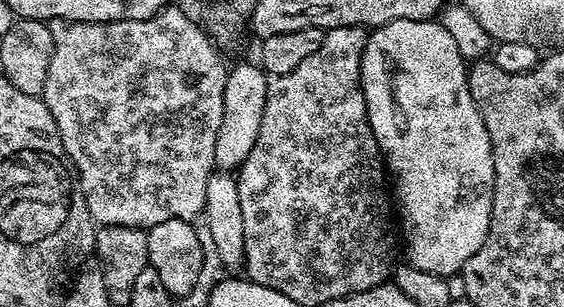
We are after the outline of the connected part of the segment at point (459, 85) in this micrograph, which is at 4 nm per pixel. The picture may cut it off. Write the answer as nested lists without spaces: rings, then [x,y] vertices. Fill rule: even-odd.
[[[421,19],[420,21],[392,21],[385,23],[383,27],[375,27],[369,32],[366,44],[364,45],[364,53],[362,54],[362,64],[360,65],[360,73],[362,74],[362,92],[364,93],[364,101],[366,102],[366,112],[368,113],[368,121],[372,125],[372,133],[378,142],[378,150],[381,151],[385,166],[388,168],[389,178],[394,179],[394,191],[392,187],[392,195],[396,200],[396,211],[402,214],[402,227],[400,223],[400,231],[406,234],[406,255],[409,266],[416,269],[424,269],[428,273],[436,273],[443,277],[457,275],[462,270],[462,266],[468,261],[468,257],[472,257],[472,253],[476,253],[476,249],[480,249],[480,245],[484,245],[484,237],[490,228],[490,214],[492,213],[492,197],[494,196],[494,166],[492,165],[492,153],[490,152],[490,138],[488,137],[488,129],[484,125],[484,121],[480,117],[480,109],[476,109],[476,101],[472,101],[472,93],[468,89],[467,60],[463,59],[460,49],[456,49],[456,41],[452,41],[452,33],[448,33],[448,29],[444,29],[441,22],[434,19]]]

